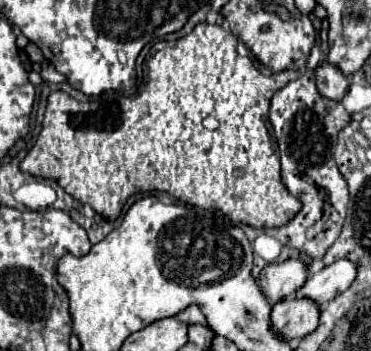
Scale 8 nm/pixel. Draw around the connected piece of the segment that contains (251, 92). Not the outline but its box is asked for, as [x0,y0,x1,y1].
[20,23,300,229]

